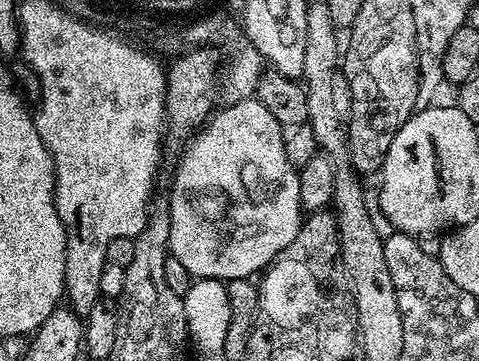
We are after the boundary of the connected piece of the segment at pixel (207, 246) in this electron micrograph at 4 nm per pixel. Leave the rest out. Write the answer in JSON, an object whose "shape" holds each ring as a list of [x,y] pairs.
{"shape":[[[250,99],[221,107],[221,110],[214,117],[212,114],[200,132],[184,146],[185,154],[182,155],[181,162],[177,165],[177,174],[173,177],[173,190],[168,190],[167,193],[169,199],[169,251],[172,257],[179,259],[179,263],[183,263],[183,267],[187,267],[190,278],[226,283],[240,277],[252,278],[253,273],[260,274],[268,269],[270,263],[289,247],[291,239],[295,239],[303,220],[303,210],[299,199],[299,172],[287,159],[287,151],[283,151],[284,138],[283,126],[277,122],[275,115],[271,115],[271,111],[267,111],[267,107],[263,107],[263,103]]]}

